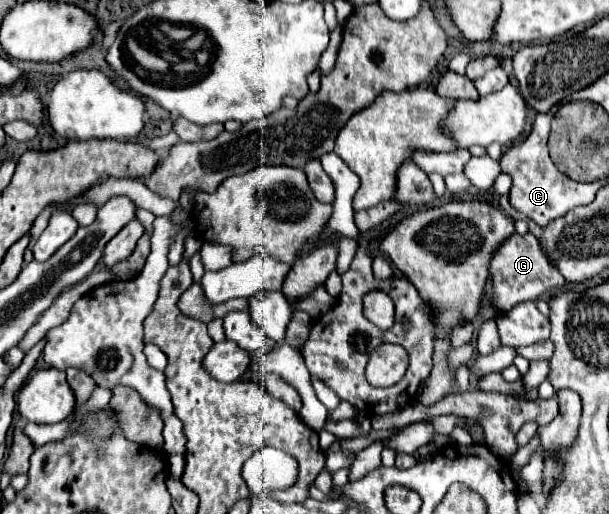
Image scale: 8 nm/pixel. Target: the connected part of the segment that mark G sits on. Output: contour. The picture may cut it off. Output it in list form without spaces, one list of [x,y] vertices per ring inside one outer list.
[[[527,233],[527,235],[511,235],[499,249],[497,255],[493,255],[491,263],[491,277],[493,277],[493,303],[495,307],[505,313],[513,305],[521,301],[533,301],[537,297],[543,297],[543,293],[551,293],[555,287],[563,285],[565,279],[561,273],[545,259],[543,251],[539,251],[537,239]]]

